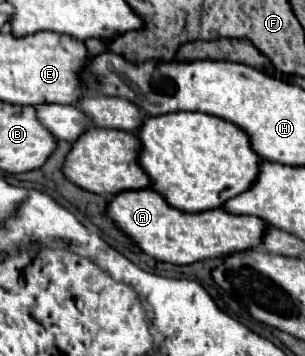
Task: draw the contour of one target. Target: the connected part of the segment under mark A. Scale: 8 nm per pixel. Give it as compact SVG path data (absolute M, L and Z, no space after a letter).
M152 188L120 192L108 204L108 216L124 230L146 254L170 264L192 264L206 258L224 258L262 244L268 222L258 216L234 216L226 210L208 210L200 214L182 212L170 206L162 194Z

